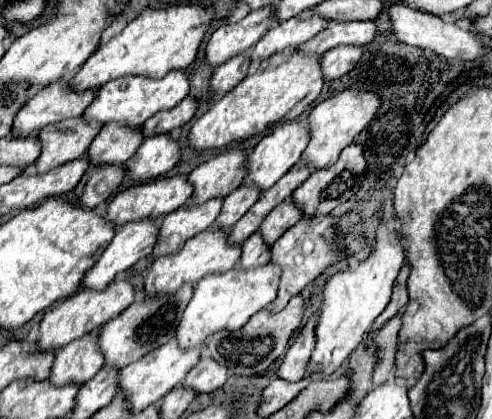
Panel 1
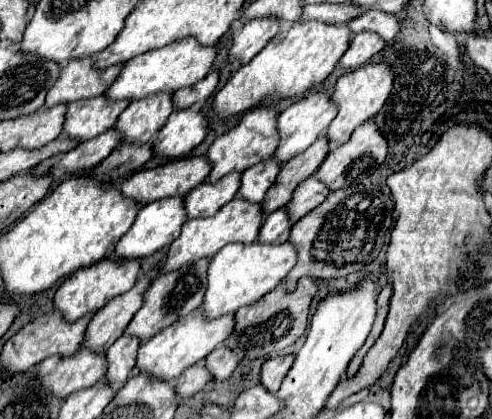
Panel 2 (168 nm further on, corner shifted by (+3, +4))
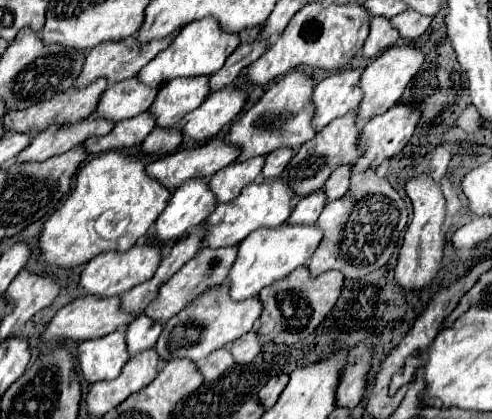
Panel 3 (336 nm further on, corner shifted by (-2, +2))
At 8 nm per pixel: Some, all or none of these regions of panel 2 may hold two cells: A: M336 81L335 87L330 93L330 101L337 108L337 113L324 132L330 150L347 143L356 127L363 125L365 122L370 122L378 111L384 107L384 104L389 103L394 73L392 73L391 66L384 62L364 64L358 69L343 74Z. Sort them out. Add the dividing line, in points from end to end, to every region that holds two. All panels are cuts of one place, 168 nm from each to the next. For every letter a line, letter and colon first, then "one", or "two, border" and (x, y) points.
A: one

